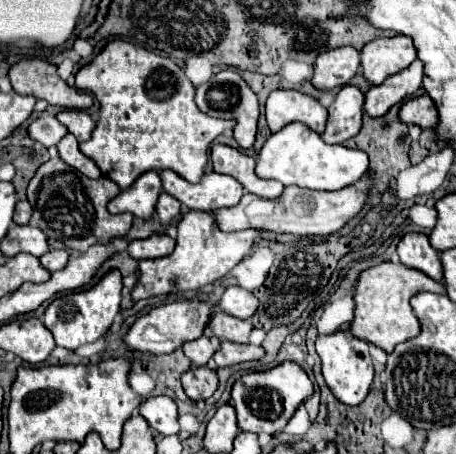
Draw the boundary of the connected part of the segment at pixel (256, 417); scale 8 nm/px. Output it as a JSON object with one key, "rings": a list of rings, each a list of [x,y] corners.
{"rings":[[[285,361],[267,371],[245,373],[239,381],[235,381],[229,403],[237,411],[237,423],[241,431],[251,431],[251,433],[263,431],[275,435],[279,429],[287,425],[295,409],[311,395],[313,395],[313,383],[307,377],[307,373],[297,363]]]}

